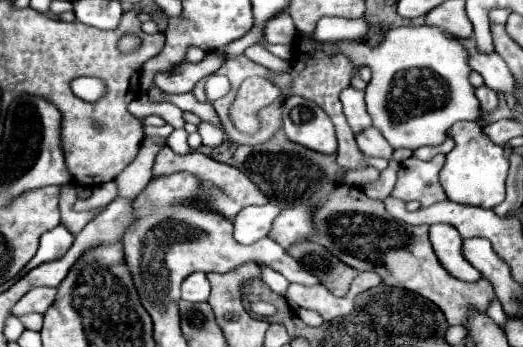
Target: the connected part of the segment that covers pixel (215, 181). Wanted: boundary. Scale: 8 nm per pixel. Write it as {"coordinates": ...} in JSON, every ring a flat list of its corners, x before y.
{"coordinates":[[163,148,157,154,157,158,155,158,153,176,157,176,157,178,159,176,169,176,173,172,183,172,183,170,193,172,201,180,201,184,203,184,203,196,201,196,199,204,201,206,207,206,211,210,217,210,219,214,223,214,229,220,241,208,245,208,245,206,251,206,251,204,267,204,269,202,267,196,261,190,257,190,257,186,241,170,237,170,237,168,233,168,229,164,221,164,221,162,217,162,217,160,201,154,201,152,189,152,189,154,179,156,171,148]]}

